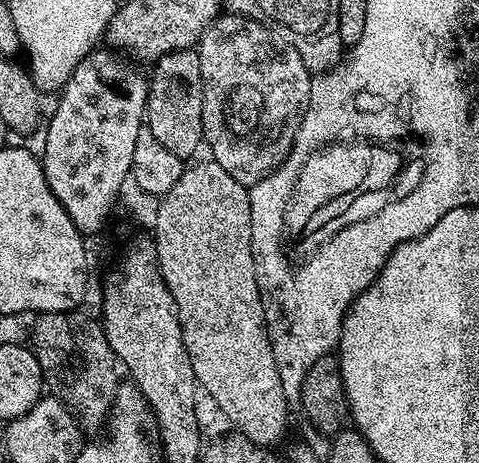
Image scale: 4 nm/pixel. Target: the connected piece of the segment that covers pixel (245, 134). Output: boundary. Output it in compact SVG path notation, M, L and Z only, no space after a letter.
M226 17L213 21L198 42L204 80L204 141L212 152L211 160L226 167L238 183L251 187L276 172L292 148L312 77L292 45L285 44L284 50L276 46L277 38L272 38L267 24Z

